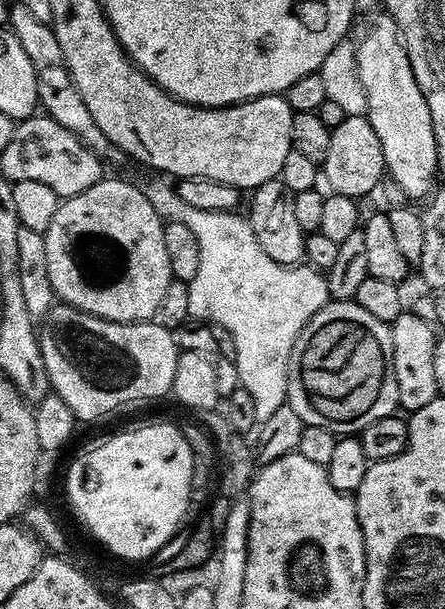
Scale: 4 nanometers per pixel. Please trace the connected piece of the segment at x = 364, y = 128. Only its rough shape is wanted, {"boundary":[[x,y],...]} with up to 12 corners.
{"boundary":[[364,114],[331,129],[323,179],[334,195],[372,196],[386,175]]}

